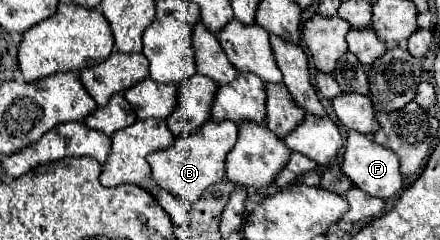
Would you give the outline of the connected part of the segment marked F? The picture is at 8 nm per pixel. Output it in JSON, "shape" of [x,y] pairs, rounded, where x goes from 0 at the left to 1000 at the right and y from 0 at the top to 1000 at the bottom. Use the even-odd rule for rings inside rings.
{"shape":[[[791,550],[777,717],[805,758],[809,783],[818,783],[832,808],[845,808],[855,825],[882,833],[914,800],[914,725],[909,725],[909,675],[900,658],[900,642],[891,625],[855,600],[845,575],[832,575],[818,550]]]}

